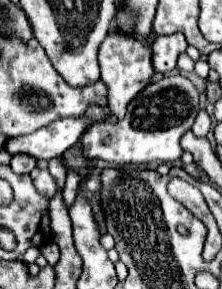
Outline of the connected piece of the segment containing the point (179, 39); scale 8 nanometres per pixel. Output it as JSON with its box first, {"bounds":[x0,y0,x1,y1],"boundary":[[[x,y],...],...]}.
{"bounds":[151,33,187,73],"boundary":[[[183,33],[155,37],[155,41],[151,45],[155,73],[169,73],[169,71],[173,71],[179,53],[183,53],[185,49],[187,49],[187,41],[185,41]]]}

